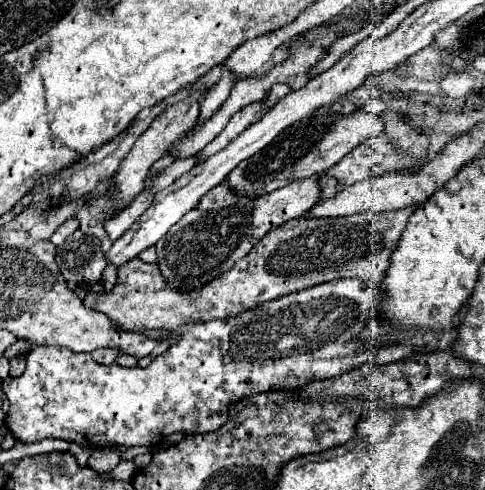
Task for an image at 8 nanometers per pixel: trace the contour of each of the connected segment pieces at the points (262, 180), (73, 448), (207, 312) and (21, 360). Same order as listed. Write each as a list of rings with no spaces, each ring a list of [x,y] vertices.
[[[356,109],[350,115],[342,115],[342,113],[314,115],[310,119],[304,119],[284,129],[284,133],[280,133],[276,141],[268,145],[268,149],[262,149],[260,153],[248,157],[248,161],[242,161],[236,169],[232,169],[226,181],[234,193],[256,199],[292,181],[322,175],[332,165],[336,165],[346,153],[350,153],[358,143],[362,143],[366,137],[382,133],[382,129],[384,129],[384,121],[378,115],[372,115],[362,109]]]
[[[71,443],[69,452],[74,455],[77,463],[81,467],[87,467],[87,460],[91,455],[92,450],[87,446]]]
[[[404,207],[384,213],[358,213],[328,219],[300,217],[286,221],[260,239],[256,247],[252,247],[252,253],[242,257],[228,273],[192,293],[170,289],[156,263],[144,263],[136,257],[120,265],[118,281],[110,293],[92,293],[96,301],[86,299],[86,305],[104,313],[112,323],[116,323],[116,329],[122,331],[176,331],[188,323],[236,317],[238,313],[254,309],[266,301],[344,277],[356,277],[364,283],[380,285],[384,271],[390,265],[390,255],[412,213],[414,207]]]
[[[24,353],[22,355],[14,357],[9,361],[10,377],[18,377],[18,375],[22,375],[22,371],[24,371],[24,367],[26,367],[26,355],[28,355],[28,353]]]

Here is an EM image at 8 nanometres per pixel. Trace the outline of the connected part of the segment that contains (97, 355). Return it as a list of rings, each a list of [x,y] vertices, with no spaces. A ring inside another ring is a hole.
[[[108,347],[108,349],[96,349],[96,351],[92,351],[92,357],[94,357],[94,361],[98,361],[98,363],[104,363],[104,365],[110,365],[110,363],[116,363],[116,359],[122,355],[122,351],[120,349],[112,349],[112,347]]]

